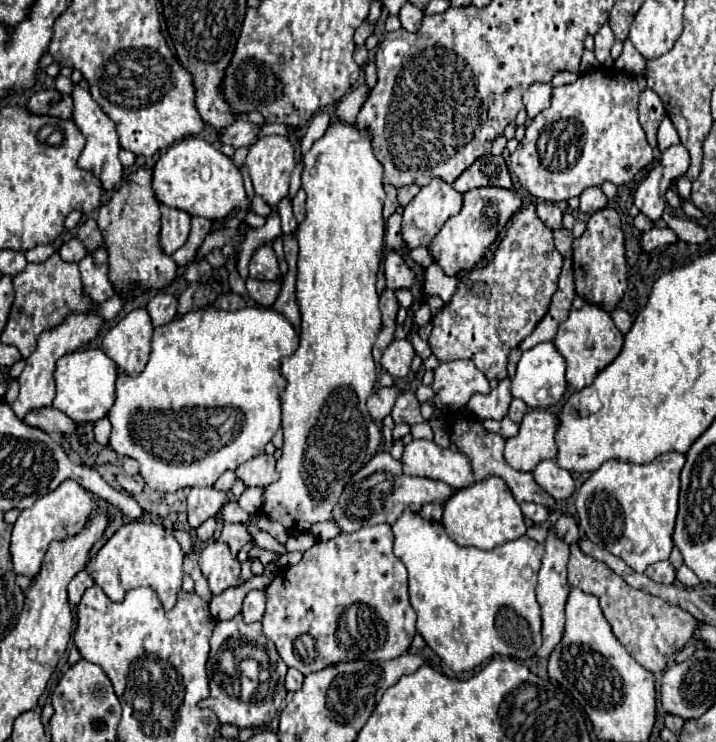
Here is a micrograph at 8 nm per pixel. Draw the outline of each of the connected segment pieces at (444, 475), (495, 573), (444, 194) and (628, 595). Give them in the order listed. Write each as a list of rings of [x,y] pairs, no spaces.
[[[413,439],[403,447],[403,473],[407,477],[429,477],[453,489],[471,485],[473,473],[463,453],[453,453],[427,439]]]
[[[405,511],[391,527],[395,535],[393,553],[409,573],[409,601],[417,613],[417,633],[453,673],[473,671],[491,655],[513,659],[531,659],[535,655],[541,645],[541,607],[535,597],[537,573],[543,559],[541,543],[519,537],[491,551],[459,547],[449,539],[439,521],[427,521],[415,511]]]
[[[435,177],[405,207],[405,211],[403,211],[403,241],[407,243],[409,249],[413,249],[413,247],[427,247],[433,241],[433,237],[441,231],[445,221],[449,217],[457,215],[461,211],[461,207],[463,207],[463,197],[451,185],[447,185],[443,179]]]
[[[575,543],[571,545],[571,557],[569,557],[567,571],[569,571],[569,577],[567,577],[569,587],[577,587],[599,599],[603,615],[609,621],[615,637],[641,667],[653,673],[663,671],[669,659],[677,655],[685,647],[687,641],[693,639],[697,619],[691,617],[691,613],[683,611],[681,607],[669,601],[663,601],[639,589],[631,589],[619,575],[611,573],[607,565],[603,565],[601,561],[595,561],[593,557],[579,553],[579,547]]]

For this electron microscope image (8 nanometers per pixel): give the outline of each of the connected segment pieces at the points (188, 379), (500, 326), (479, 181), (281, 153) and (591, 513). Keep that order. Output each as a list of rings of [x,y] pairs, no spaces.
[[[245,307],[239,311],[197,309],[181,319],[157,327],[151,339],[151,355],[139,377],[119,373],[115,403],[107,415],[113,431],[109,445],[141,465],[141,475],[151,489],[175,493],[185,487],[209,487],[217,477],[263,453],[281,427],[279,361],[299,347],[299,335],[287,317],[275,309]]]
[[[535,205],[513,215],[493,261],[485,269],[461,273],[461,285],[449,305],[433,317],[429,347],[439,363],[471,359],[491,381],[507,377],[507,357],[543,319],[561,273],[561,253],[553,247],[553,233],[535,217]]]
[[[487,153],[479,157],[479,161],[475,161],[475,165],[471,165],[471,169],[467,169],[467,173],[463,173],[463,177],[459,177],[459,181],[453,183],[453,187],[459,193],[467,193],[477,187],[513,189],[513,181],[505,159],[501,155]]]
[[[269,135],[251,145],[245,159],[255,193],[275,207],[289,193],[289,177],[295,169],[295,151],[279,135]]]
[[[667,453],[653,463],[635,465],[619,459],[605,461],[581,485],[577,493],[577,517],[585,535],[595,535],[595,543],[621,557],[635,573],[663,561],[673,549],[673,529],[679,499],[679,473],[685,455]]]

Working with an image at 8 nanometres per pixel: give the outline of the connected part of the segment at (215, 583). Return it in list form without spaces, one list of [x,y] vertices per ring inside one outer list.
[[[213,541],[205,549],[201,549],[199,565],[201,565],[205,579],[209,581],[209,589],[213,595],[219,595],[229,587],[239,585],[241,563],[237,555],[229,551],[227,543]]]

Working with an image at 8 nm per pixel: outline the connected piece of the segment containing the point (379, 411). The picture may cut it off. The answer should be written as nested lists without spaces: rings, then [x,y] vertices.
[[[385,387],[385,389],[377,389],[369,399],[367,399],[367,409],[371,413],[371,417],[381,423],[389,413],[391,413],[391,407],[395,403],[395,397],[397,397],[397,389],[395,387]]]

